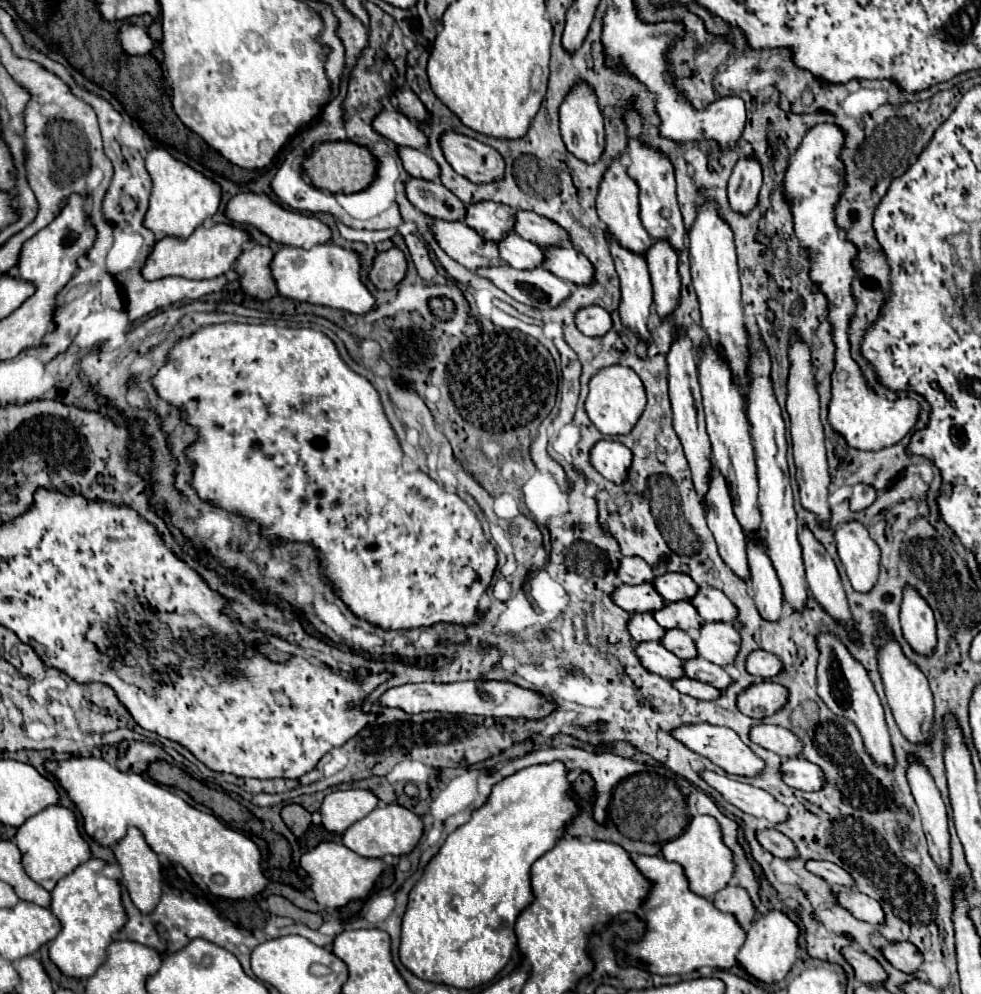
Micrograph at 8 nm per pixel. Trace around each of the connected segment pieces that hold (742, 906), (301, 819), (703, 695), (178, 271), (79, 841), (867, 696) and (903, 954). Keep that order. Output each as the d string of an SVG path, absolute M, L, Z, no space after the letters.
M740 886L722 888L720 892L716 892L712 896L712 904L724 914L732 914L738 920L738 924L742 926L742 930L748 930L748 926L756 918L756 910L754 910L746 890Z
M288 804L282 808L282 820L294 836L302 836L310 826L310 812L298 804Z
M682 676L678 680L672 680L672 686L682 692L682 694L688 694L692 698L698 698L698 700L714 700L720 696L720 690L716 690L714 686L708 686L704 682L696 682L688 676Z
M212 224L210 228L198 226L186 240L180 238L162 238L154 244L152 252L146 258L146 264L142 266L142 278L144 280L158 280L166 276L182 276L190 280L206 280L206 278L216 278L226 274L238 254L242 252L242 244L246 244L250 236L230 224Z
M48 806L40 814L28 818L16 832L14 842L22 854L22 866L26 874L48 892L56 886L56 882L68 876L76 866L90 860L90 848L82 838L76 816L72 810L62 806Z
M820 634L818 638L818 650L820 650L820 660L818 660L818 696L824 700L824 704L836 714L844 716L854 726L858 728L864 748L868 756L876 764L884 764L886 768L892 768L896 764L894 750L890 744L890 734L884 722L884 710L880 704L880 698L860 662L856 662L846 646L832 634Z
M886 942L880 946L880 952L894 968L906 974L916 972L922 964L922 954L910 942Z

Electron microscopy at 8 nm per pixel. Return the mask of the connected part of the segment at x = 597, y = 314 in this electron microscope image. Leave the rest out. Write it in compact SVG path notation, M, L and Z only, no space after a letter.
M600 306L580 308L574 316L576 328L586 336L604 336L612 328L610 314Z

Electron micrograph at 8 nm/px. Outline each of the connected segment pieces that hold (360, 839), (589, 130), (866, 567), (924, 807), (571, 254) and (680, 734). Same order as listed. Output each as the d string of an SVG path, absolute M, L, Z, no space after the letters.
M382 804L378 808L374 808L366 818L354 822L342 836L344 846L348 846L350 850L354 850L356 854L364 856L364 858L384 858L388 854L392 856L402 856L402 854L410 854L412 848L418 844L420 836L422 836L422 820L406 810L400 804Z
M584 82L576 84L570 94L566 96L566 100L560 106L560 132L564 138L564 144L568 148L568 152L572 152L576 158L580 158L586 164L596 164L604 152L604 120L602 114L598 110L596 104L596 96L592 92L592 88Z
M848 522L834 534L838 542L838 554L856 592L868 592L876 584L880 548L868 536L868 530L860 522Z
M910 758L908 766L908 782L916 804L920 808L924 834L928 842L928 852L936 866L944 872L950 868L950 834L946 822L946 806L940 798L940 792L928 774L926 766L922 766L916 758Z
M546 246L544 252L544 268L548 268L558 278L570 282L570 284L590 284L594 278L594 268L580 254L578 250L564 248L564 246Z
M682 724L670 732L678 742L682 742L692 752L712 760L716 766L720 766L728 774L736 776L756 776L764 768L764 762L738 738L738 734L726 726L714 726L714 724Z

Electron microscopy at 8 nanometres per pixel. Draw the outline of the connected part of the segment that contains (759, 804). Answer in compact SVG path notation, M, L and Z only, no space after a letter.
M700 770L700 778L708 786L718 790L726 802L734 804L746 814L752 814L756 818L766 818L770 824L778 824L788 818L786 806L780 804L776 798L772 798L766 790L754 788L738 780L730 780L728 776L722 776L710 770Z

